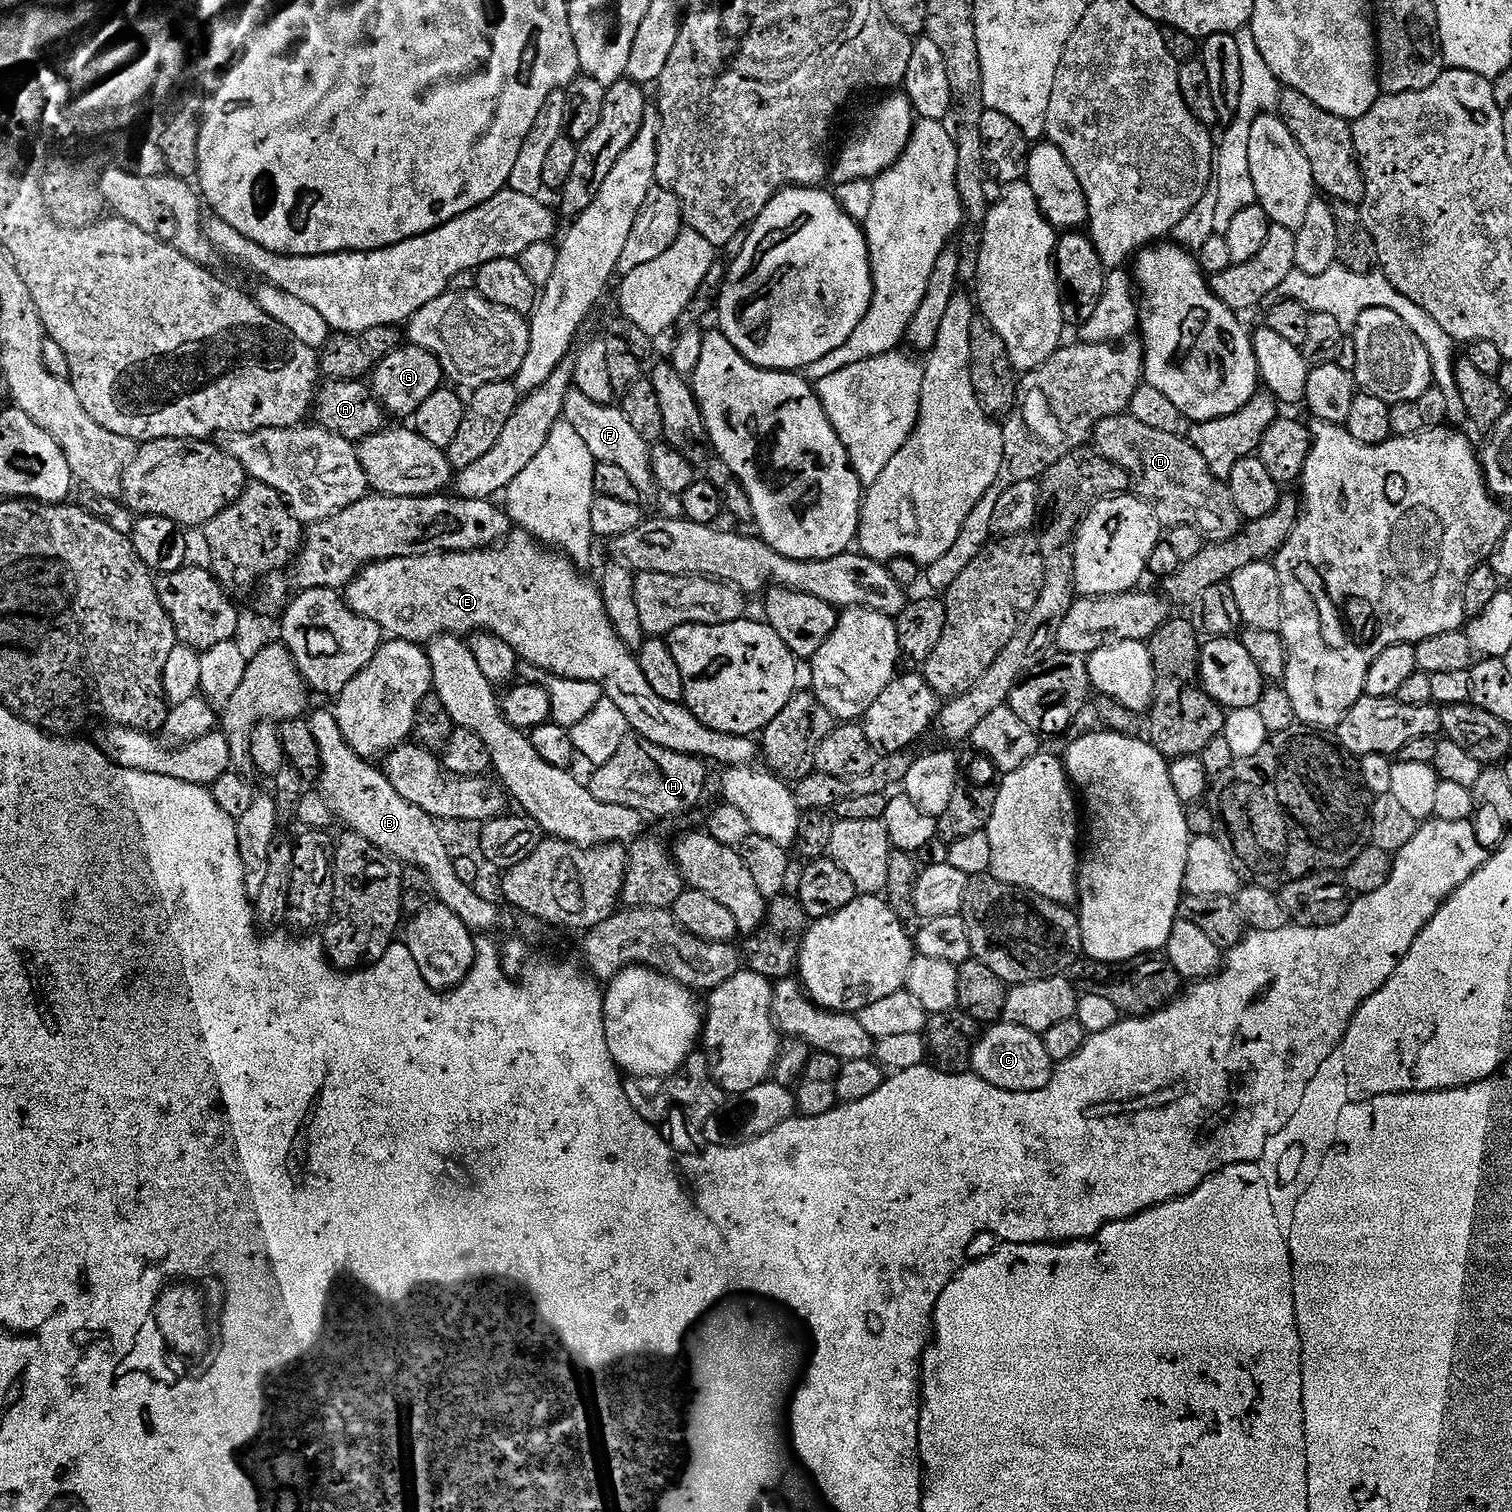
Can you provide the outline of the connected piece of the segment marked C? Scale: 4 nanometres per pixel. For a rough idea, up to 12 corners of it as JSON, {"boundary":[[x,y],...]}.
{"boundary":[[1003,1022],[972,1047],[971,1071],[1041,1092],[1054,1062],[1041,1033]]}

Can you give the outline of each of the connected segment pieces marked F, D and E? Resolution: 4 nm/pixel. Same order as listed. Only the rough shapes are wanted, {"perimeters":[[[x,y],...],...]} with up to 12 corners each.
{"perimeters":[[[573,390],[562,419],[597,462],[657,495],[649,441],[623,407]],[[1125,414],[1094,448],[1165,529],[1240,532],[1227,483],[1185,437]],[[529,532],[369,564],[348,605],[389,637],[497,636],[600,685],[629,729],[724,768],[751,736],[654,694],[599,587]]]}

